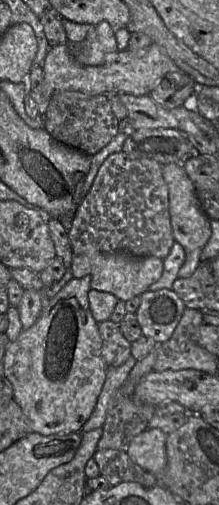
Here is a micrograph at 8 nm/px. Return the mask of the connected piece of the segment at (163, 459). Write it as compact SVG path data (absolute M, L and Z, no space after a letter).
M148 428L134 437L126 452L135 464L152 473L158 483L167 465L167 435L159 428Z

